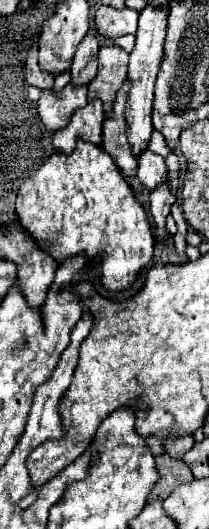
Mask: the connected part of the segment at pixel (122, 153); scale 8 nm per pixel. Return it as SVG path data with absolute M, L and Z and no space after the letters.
M129 79L117 91L117 99L113 103L113 117L103 121L103 149L115 159L123 177L133 181L137 175L137 157L127 141L127 125L125 125L125 97L129 93Z

